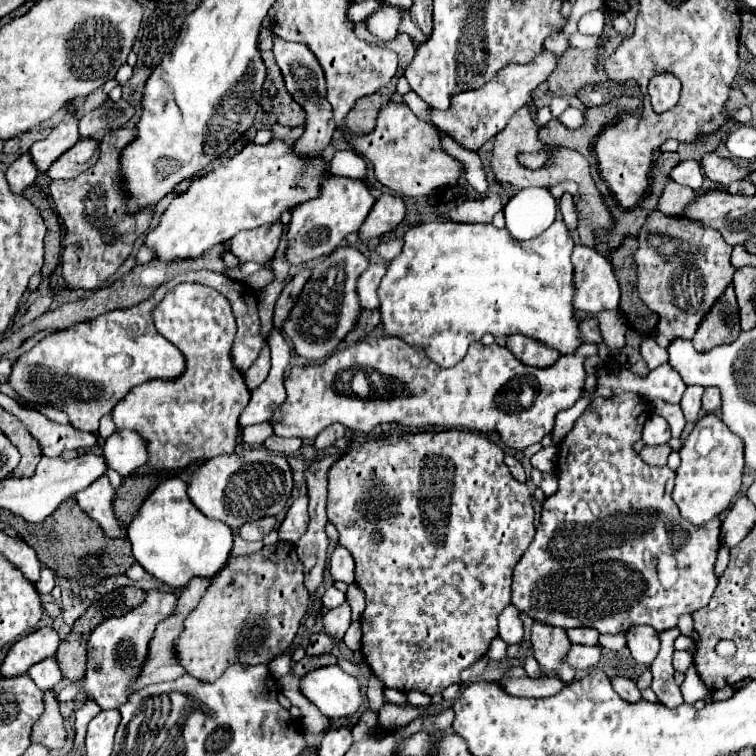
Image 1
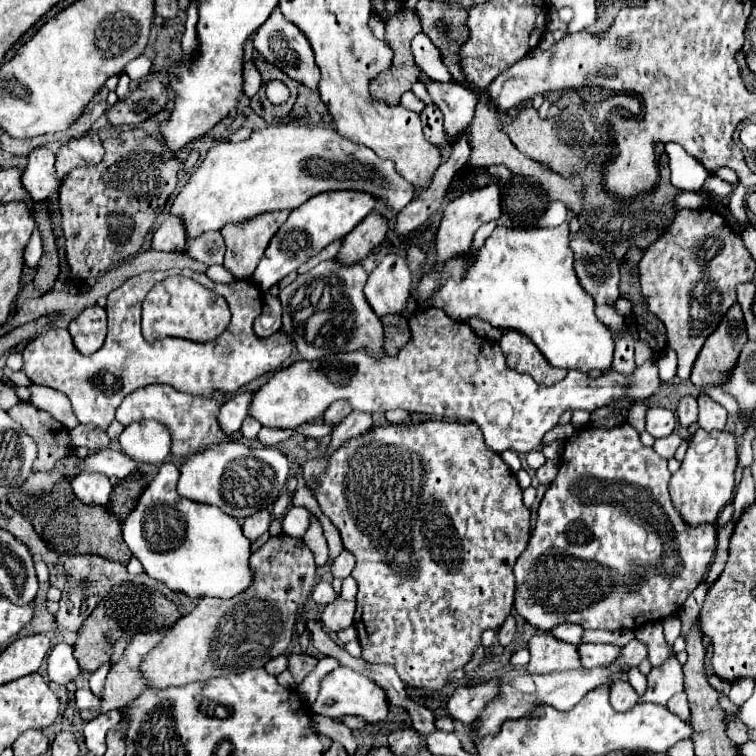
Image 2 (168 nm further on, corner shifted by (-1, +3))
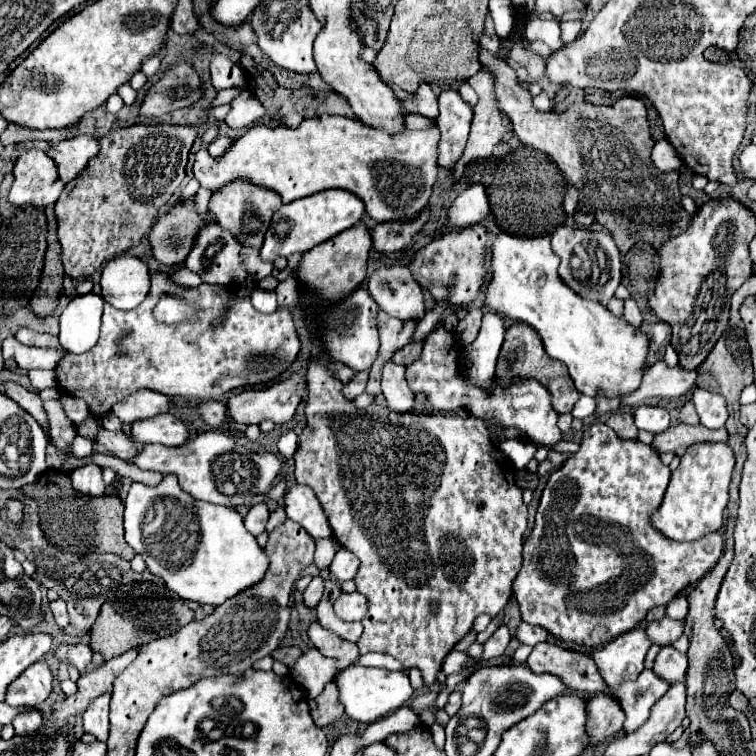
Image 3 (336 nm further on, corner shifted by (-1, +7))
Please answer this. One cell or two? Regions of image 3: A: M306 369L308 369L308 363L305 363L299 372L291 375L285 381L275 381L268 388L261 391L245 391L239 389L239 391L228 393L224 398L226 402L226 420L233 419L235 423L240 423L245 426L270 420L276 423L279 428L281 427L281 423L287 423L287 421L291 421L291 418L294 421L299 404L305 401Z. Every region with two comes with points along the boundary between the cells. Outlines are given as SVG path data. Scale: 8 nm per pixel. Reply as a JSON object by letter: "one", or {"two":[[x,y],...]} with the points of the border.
{"A":"one"}

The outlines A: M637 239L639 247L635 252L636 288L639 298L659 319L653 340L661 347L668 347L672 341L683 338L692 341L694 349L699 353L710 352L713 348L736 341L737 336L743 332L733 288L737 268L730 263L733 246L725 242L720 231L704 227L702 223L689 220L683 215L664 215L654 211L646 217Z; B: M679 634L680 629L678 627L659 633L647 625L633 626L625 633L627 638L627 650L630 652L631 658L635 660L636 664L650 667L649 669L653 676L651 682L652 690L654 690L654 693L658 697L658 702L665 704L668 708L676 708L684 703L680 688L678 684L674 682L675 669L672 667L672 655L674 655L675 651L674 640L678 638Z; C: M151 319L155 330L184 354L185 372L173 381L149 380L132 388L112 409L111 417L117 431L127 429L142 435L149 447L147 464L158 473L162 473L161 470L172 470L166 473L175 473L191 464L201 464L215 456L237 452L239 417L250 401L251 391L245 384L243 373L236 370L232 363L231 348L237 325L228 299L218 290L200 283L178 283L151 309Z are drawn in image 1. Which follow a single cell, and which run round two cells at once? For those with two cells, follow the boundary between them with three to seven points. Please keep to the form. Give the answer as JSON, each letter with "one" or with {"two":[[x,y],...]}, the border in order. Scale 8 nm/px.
{"A":{"two":[[732,285],[713,303],[700,321],[692,340]]},"B":{"two":[[659,633],[660,647],[650,666]]},"C":"one"}

